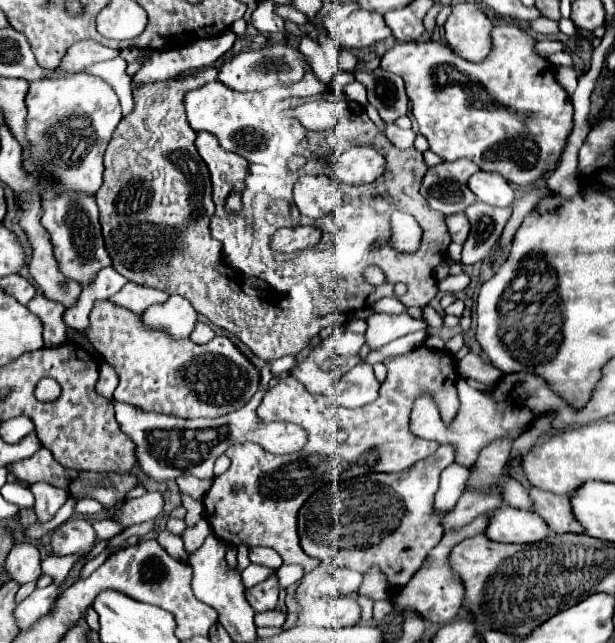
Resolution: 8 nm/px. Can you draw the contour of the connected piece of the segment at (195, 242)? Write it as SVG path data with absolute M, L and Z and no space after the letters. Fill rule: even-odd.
M209 66L209 68L199 70L199 72L193 72L193 74L183 74L179 80L151 82L151 84L143 86L143 90L139 90L139 94L133 96L133 98L135 98L135 108L133 108L133 112L119 122L119 126L115 128L115 132L113 132L113 136L111 136L111 140L109 140L109 146L107 146L107 150L105 150L103 184L101 184L101 188L97 190L97 194L95 194L97 206L99 206L99 224L101 224L101 230L103 230L105 248L107 248L107 252L109 252L109 256L111 256L111 262L113 262L113 266L115 266L115 270L117 270L119 274L123 274L127 280L137 282L137 284L141 284L141 286L159 288L159 290L163 290L163 292L167 292L167 294L179 294L179 296L187 298L187 300L191 302L191 306L193 306L199 314L203 314L205 318L209 318L213 324L221 326L221 328L225 328L225 330L229 330L229 332L233 332L233 334L239 336L239 340L245 342L259 358L271 362L271 360L277 360L277 358L281 358L281 356L291 356L291 354L301 352L301 350L309 344L309 340L311 340L313 336L317 336L323 328L343 324L347 316L345 316L345 314L315 316L311 310L299 310L299 308L293 308L293 310L297 310L297 312L291 312L291 308L287 308L287 302L289 302L287 298L285 298L285 304L283 304L283 300L279 302L277 296L273 296L271 292L257 290L253 284L251 284L251 286L245 286L245 280L241 278L241 274L239 274L237 270L229 268L227 262L223 260L221 242L215 240L215 238L211 236L211 232L209 232L209 222L211 222L211 216L213 216L213 210L215 210L213 200L211 200L211 178L209 178L209 170L207 170L207 164L205 164L205 162L201 160L201 156L197 154L197 148L195 148L195 136L197 136L197 134L191 130L191 126L189 126L189 122L187 122L187 116L185 116L185 108L183 108L183 98L185 98L185 94L191 92L191 90L195 90L195 88L201 88L201 86L207 84L207 82L217 80L217 72L219 72L217 68ZM301 312L303 312L303 314L307 312L307 318L299 318Z

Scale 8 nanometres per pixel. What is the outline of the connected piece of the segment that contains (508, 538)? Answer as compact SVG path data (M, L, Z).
M503 506L501 510L491 512L489 526L485 536L497 542L511 544L533 544L541 542L551 534L545 520L529 510L517 510L511 506Z

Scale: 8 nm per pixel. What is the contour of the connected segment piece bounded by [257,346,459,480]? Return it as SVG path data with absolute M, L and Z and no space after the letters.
M419 346L401 356L389 356L383 360L387 366L387 378L381 386L381 396L363 408L349 410L337 404L333 398L335 384L321 394L311 394L297 378L287 376L271 388L257 408L257 416L261 422L293 422L307 430L307 444L301 448L303 460L309 462L313 456L327 462L331 478L335 480L335 470L345 470L345 480L355 478L369 472L401 472L413 466L419 460L429 458L439 444L431 440L423 440L409 430L409 414L415 398L419 394L431 394L439 408L457 410L457 366L455 358L447 350L431 350L427 346Z

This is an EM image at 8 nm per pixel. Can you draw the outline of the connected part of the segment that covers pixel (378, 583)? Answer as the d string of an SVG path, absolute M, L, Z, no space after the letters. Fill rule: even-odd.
M373 570L365 574L363 584L359 588L359 596L367 596L371 600L381 600L387 598L387 580L379 570Z

